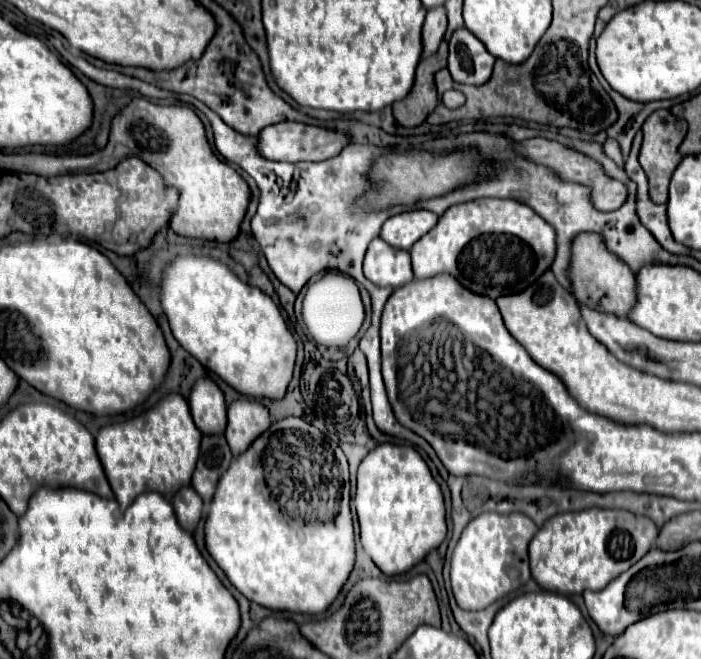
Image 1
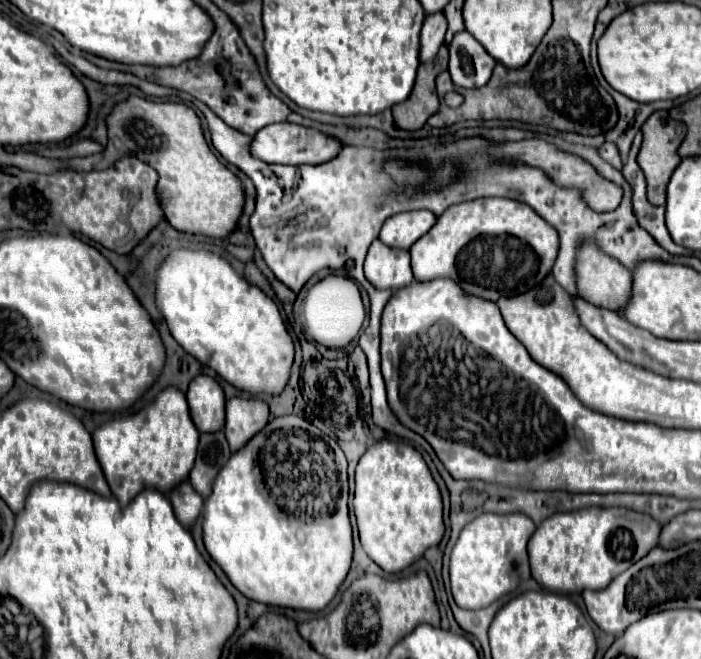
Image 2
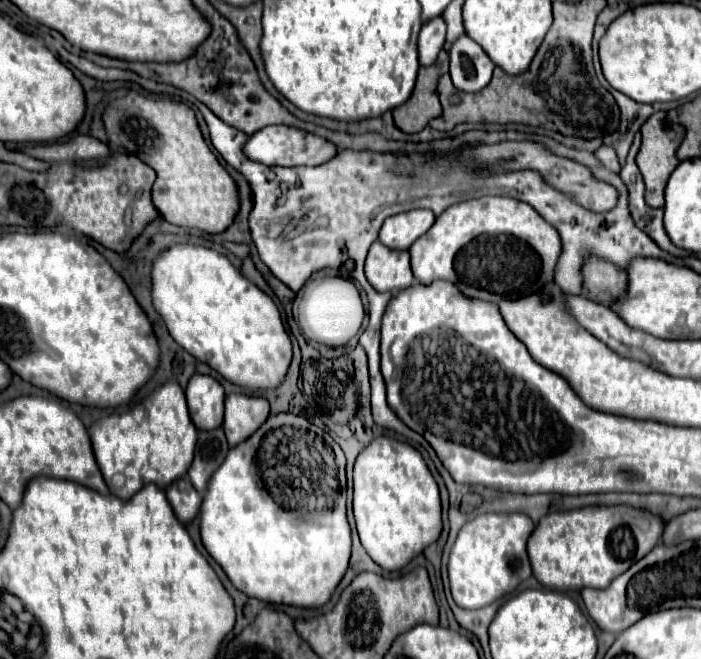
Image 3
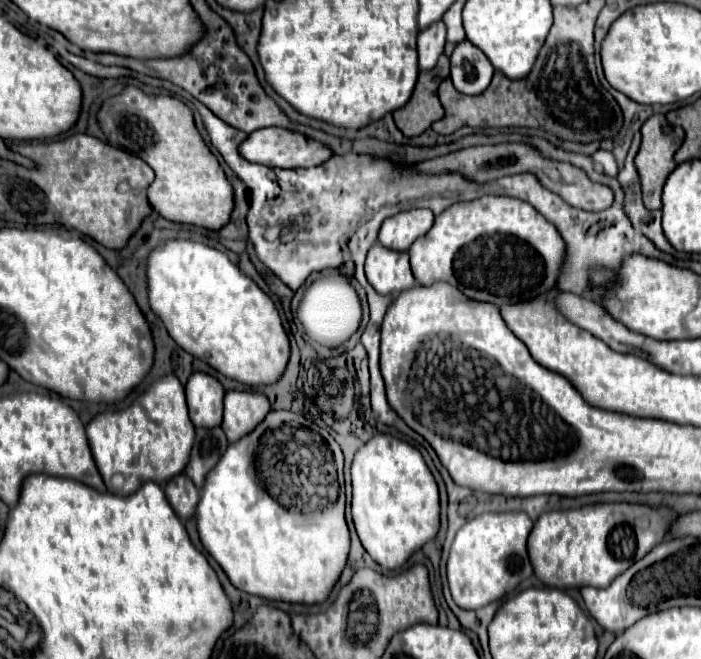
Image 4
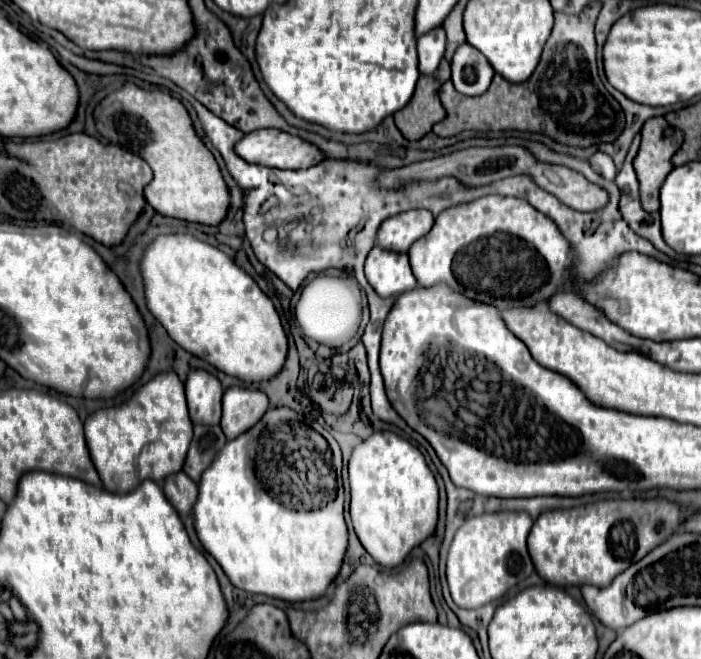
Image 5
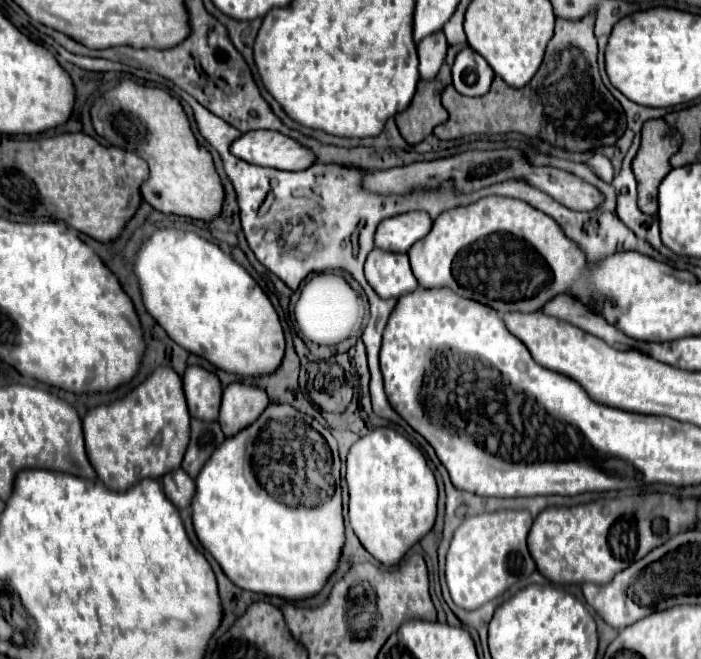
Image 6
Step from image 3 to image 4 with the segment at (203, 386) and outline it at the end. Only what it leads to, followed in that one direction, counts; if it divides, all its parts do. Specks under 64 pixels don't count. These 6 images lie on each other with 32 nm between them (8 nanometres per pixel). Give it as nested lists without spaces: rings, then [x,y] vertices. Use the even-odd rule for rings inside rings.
[[[192,372],[186,382],[186,400],[194,426],[212,428],[222,420],[222,384],[204,372]]]

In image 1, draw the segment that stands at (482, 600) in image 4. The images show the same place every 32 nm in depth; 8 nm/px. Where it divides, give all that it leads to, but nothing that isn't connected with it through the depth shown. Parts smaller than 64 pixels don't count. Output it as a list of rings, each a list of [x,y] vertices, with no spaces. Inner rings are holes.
[[[484,512],[476,516],[462,532],[450,566],[450,580],[454,598],[464,610],[484,610],[498,598],[510,594],[518,586],[530,580],[528,568],[528,542],[536,534],[538,526],[520,512],[496,514]]]

